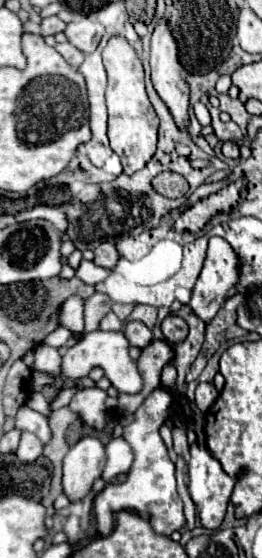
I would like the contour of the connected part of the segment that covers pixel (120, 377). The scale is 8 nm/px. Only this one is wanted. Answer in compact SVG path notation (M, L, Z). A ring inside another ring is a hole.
M94 330L94 332L88 332L84 336L84 340L76 342L76 346L68 348L68 352L64 354L62 358L62 376L60 378L48 378L40 372L34 372L32 374L32 380L34 380L34 390L42 390L42 386L46 384L52 384L52 386L58 386L62 388L62 382L66 378L82 378L82 376L88 376L88 372L94 368L94 366L100 366L103 369L105 376L109 379L112 386L118 388L120 392L126 392L126 394L136 394L142 390L142 376L136 368L136 364L132 362L130 354L128 354L128 348L130 348L130 342L124 334L124 330L110 330L110 332L104 332L104 330Z

